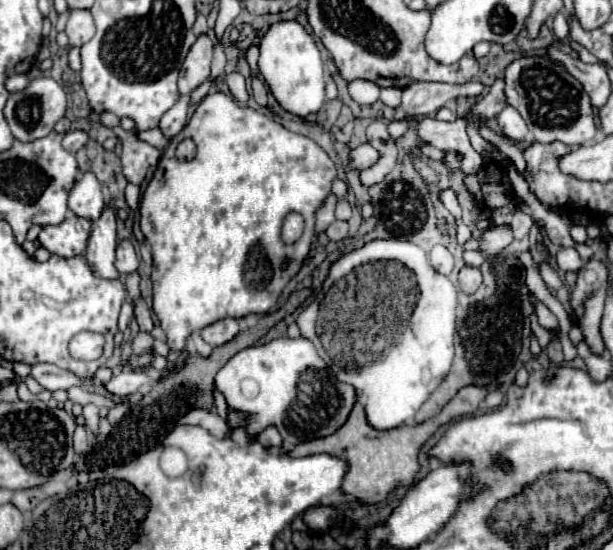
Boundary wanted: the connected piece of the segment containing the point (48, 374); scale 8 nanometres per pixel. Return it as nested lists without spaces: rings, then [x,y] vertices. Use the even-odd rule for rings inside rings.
[[[38,363],[33,365],[31,376],[48,391],[56,389],[70,389],[74,385],[82,385],[82,379],[70,371],[64,371],[52,363]]]

